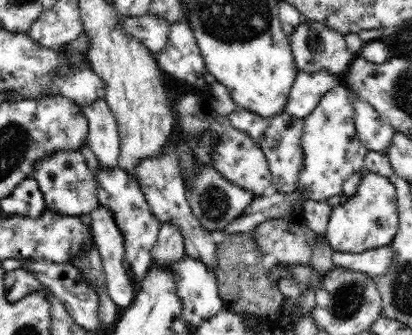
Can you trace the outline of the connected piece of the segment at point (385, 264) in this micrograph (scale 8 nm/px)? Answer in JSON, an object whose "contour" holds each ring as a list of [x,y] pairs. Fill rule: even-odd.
{"contour":[[[377,247],[362,253],[342,253],[332,250],[332,262],[335,266],[355,272],[362,272],[373,277],[386,275],[392,265],[394,248]]]}

